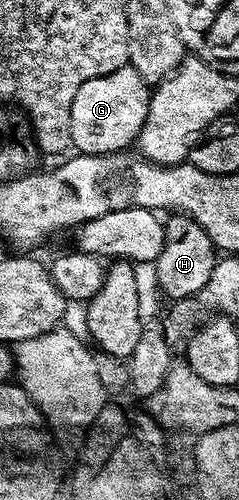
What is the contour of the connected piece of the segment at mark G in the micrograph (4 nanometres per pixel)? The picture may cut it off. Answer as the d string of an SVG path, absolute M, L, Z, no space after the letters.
M129 66L84 82L76 90L76 98L72 98L70 144L78 147L75 149L84 156L103 156L129 149L129 144L131 147L138 139L144 118L148 118L151 91L151 85Z

